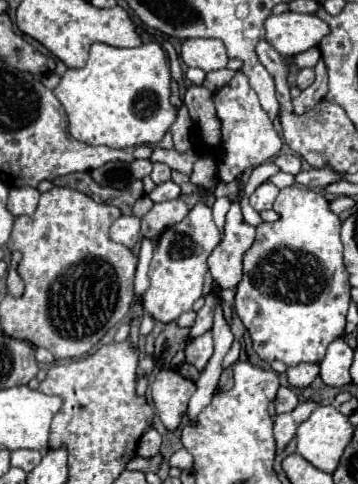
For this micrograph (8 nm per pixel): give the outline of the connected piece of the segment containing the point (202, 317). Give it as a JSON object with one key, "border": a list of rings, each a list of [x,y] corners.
{"border":[[[212,293],[206,295],[206,303],[204,303],[204,307],[198,311],[196,323],[190,327],[190,335],[188,335],[186,341],[192,341],[192,339],[196,339],[196,337],[200,337],[200,335],[204,335],[206,331],[212,329],[212,307],[214,307],[218,301],[220,301],[220,299],[216,299]]]}

